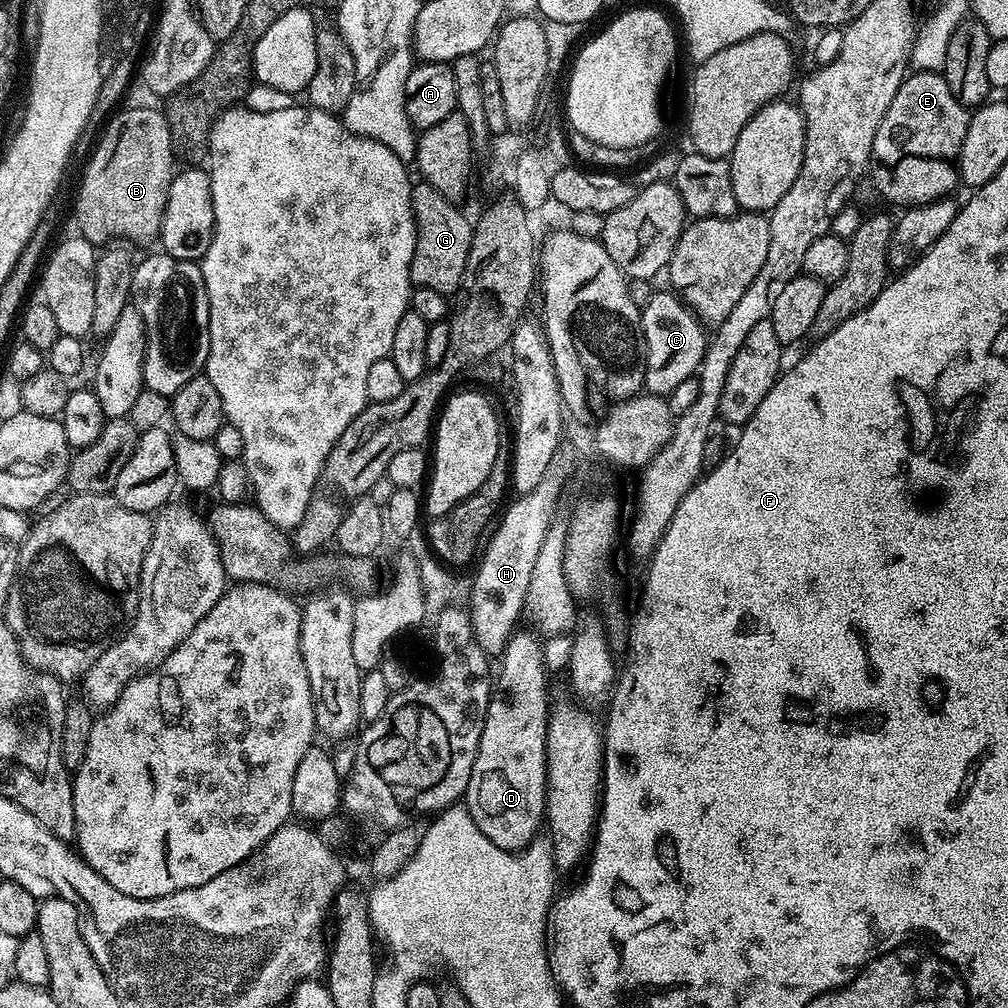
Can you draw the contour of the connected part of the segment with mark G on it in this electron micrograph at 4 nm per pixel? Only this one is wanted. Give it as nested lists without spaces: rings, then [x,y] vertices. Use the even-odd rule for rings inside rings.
[[[417,183],[412,190],[412,209],[416,215],[416,245],[410,266],[413,285],[417,288],[438,290],[451,297],[460,289],[467,256],[471,250],[473,221],[468,221],[456,209],[457,205],[442,195],[434,186]]]

